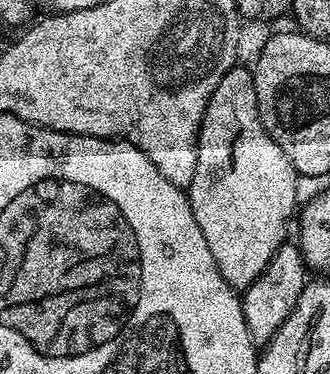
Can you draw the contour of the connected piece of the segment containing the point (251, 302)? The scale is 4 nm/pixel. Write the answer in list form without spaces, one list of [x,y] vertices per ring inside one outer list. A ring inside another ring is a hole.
[[[284,243],[278,248],[276,255],[272,255],[268,267],[264,267],[261,275],[241,294],[244,323],[248,323],[250,338],[258,347],[265,347],[272,335],[280,331],[284,319],[292,315],[296,299],[300,299],[300,291],[304,291],[308,280],[308,266],[302,257],[301,248],[297,244],[290,244]]]

